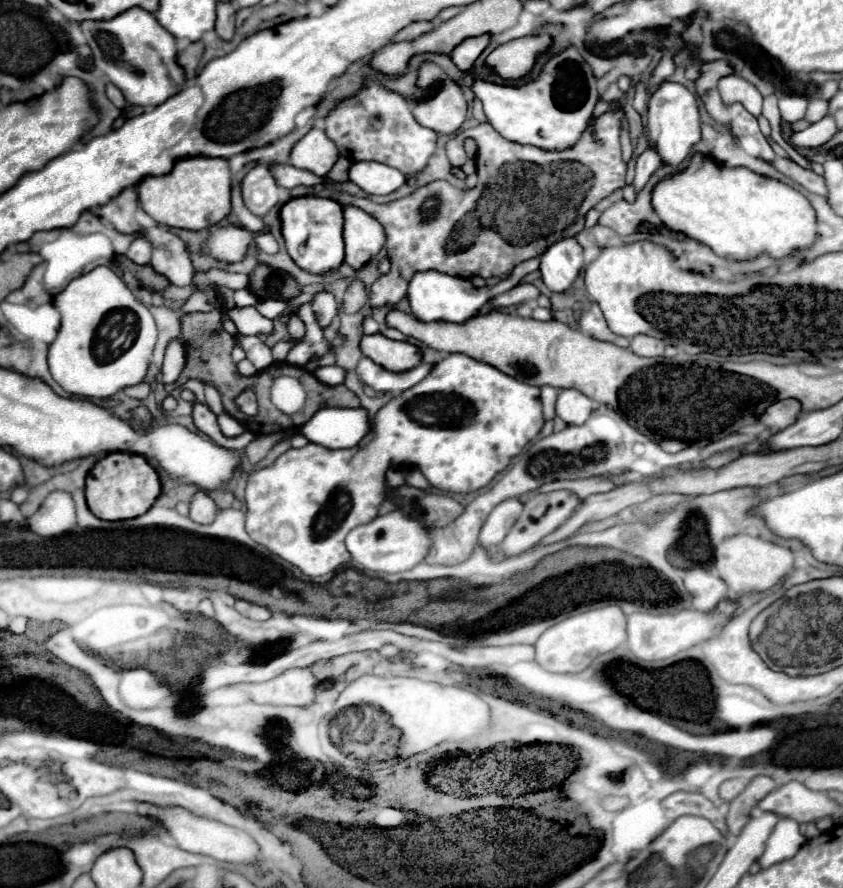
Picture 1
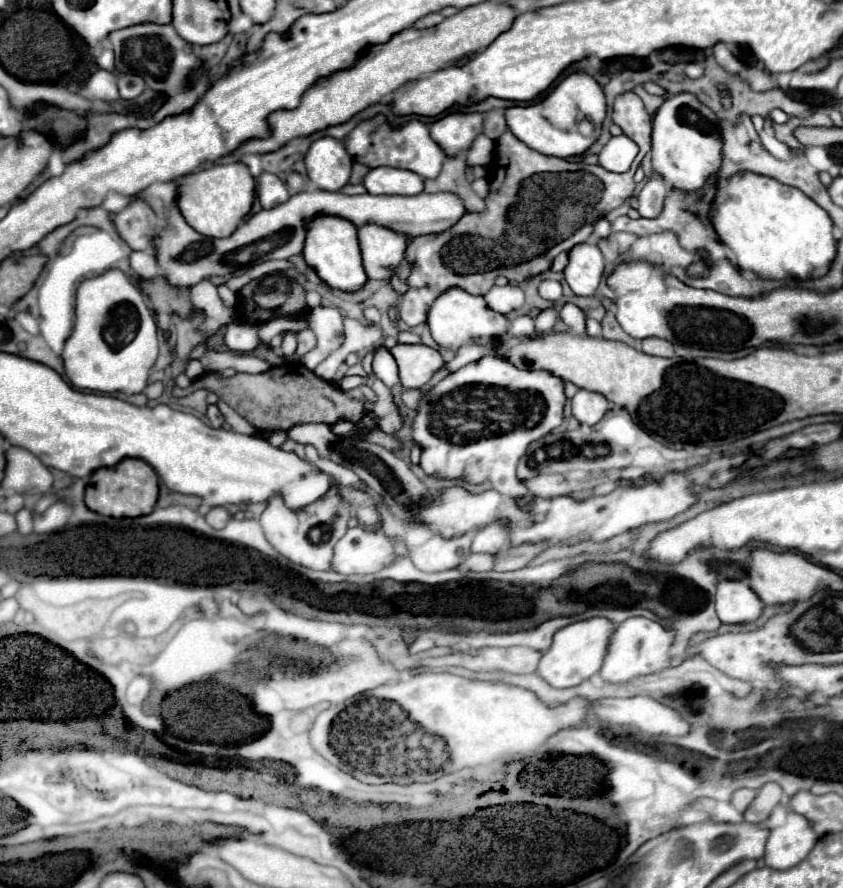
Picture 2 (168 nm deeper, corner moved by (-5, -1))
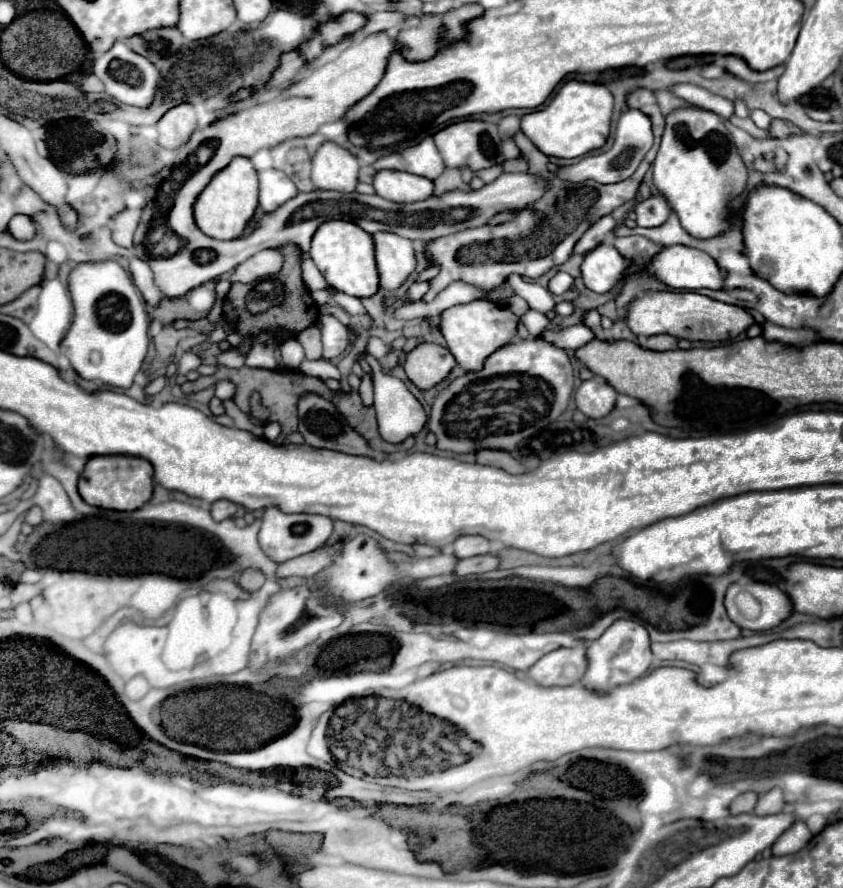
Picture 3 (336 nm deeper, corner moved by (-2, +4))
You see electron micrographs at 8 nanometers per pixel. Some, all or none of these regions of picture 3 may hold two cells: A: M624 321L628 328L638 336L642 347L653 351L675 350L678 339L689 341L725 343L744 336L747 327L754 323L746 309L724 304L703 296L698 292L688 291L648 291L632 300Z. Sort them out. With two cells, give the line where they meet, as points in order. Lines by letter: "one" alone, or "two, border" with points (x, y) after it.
A: two, border (640, 338), (657, 333), (669, 333), (678, 338)

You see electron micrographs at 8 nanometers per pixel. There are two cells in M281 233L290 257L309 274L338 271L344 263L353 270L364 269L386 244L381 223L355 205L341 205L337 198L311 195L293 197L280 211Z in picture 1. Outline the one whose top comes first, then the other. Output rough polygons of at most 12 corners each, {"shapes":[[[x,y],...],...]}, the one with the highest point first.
{"shapes":[[[293,197],[280,211],[290,257],[309,274],[345,263],[344,205]],[[344,205],[345,263],[364,269],[386,244],[381,223]]]}

